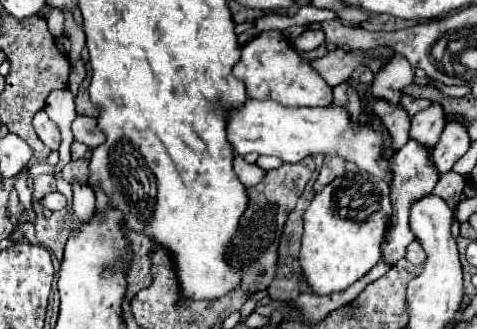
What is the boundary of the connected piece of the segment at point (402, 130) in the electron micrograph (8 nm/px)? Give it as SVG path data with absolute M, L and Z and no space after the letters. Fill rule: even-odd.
M375 100L373 112L383 120L383 126L393 136L393 148L401 148L409 142L409 130L411 130L411 116L407 110L399 104L391 104L387 100Z

